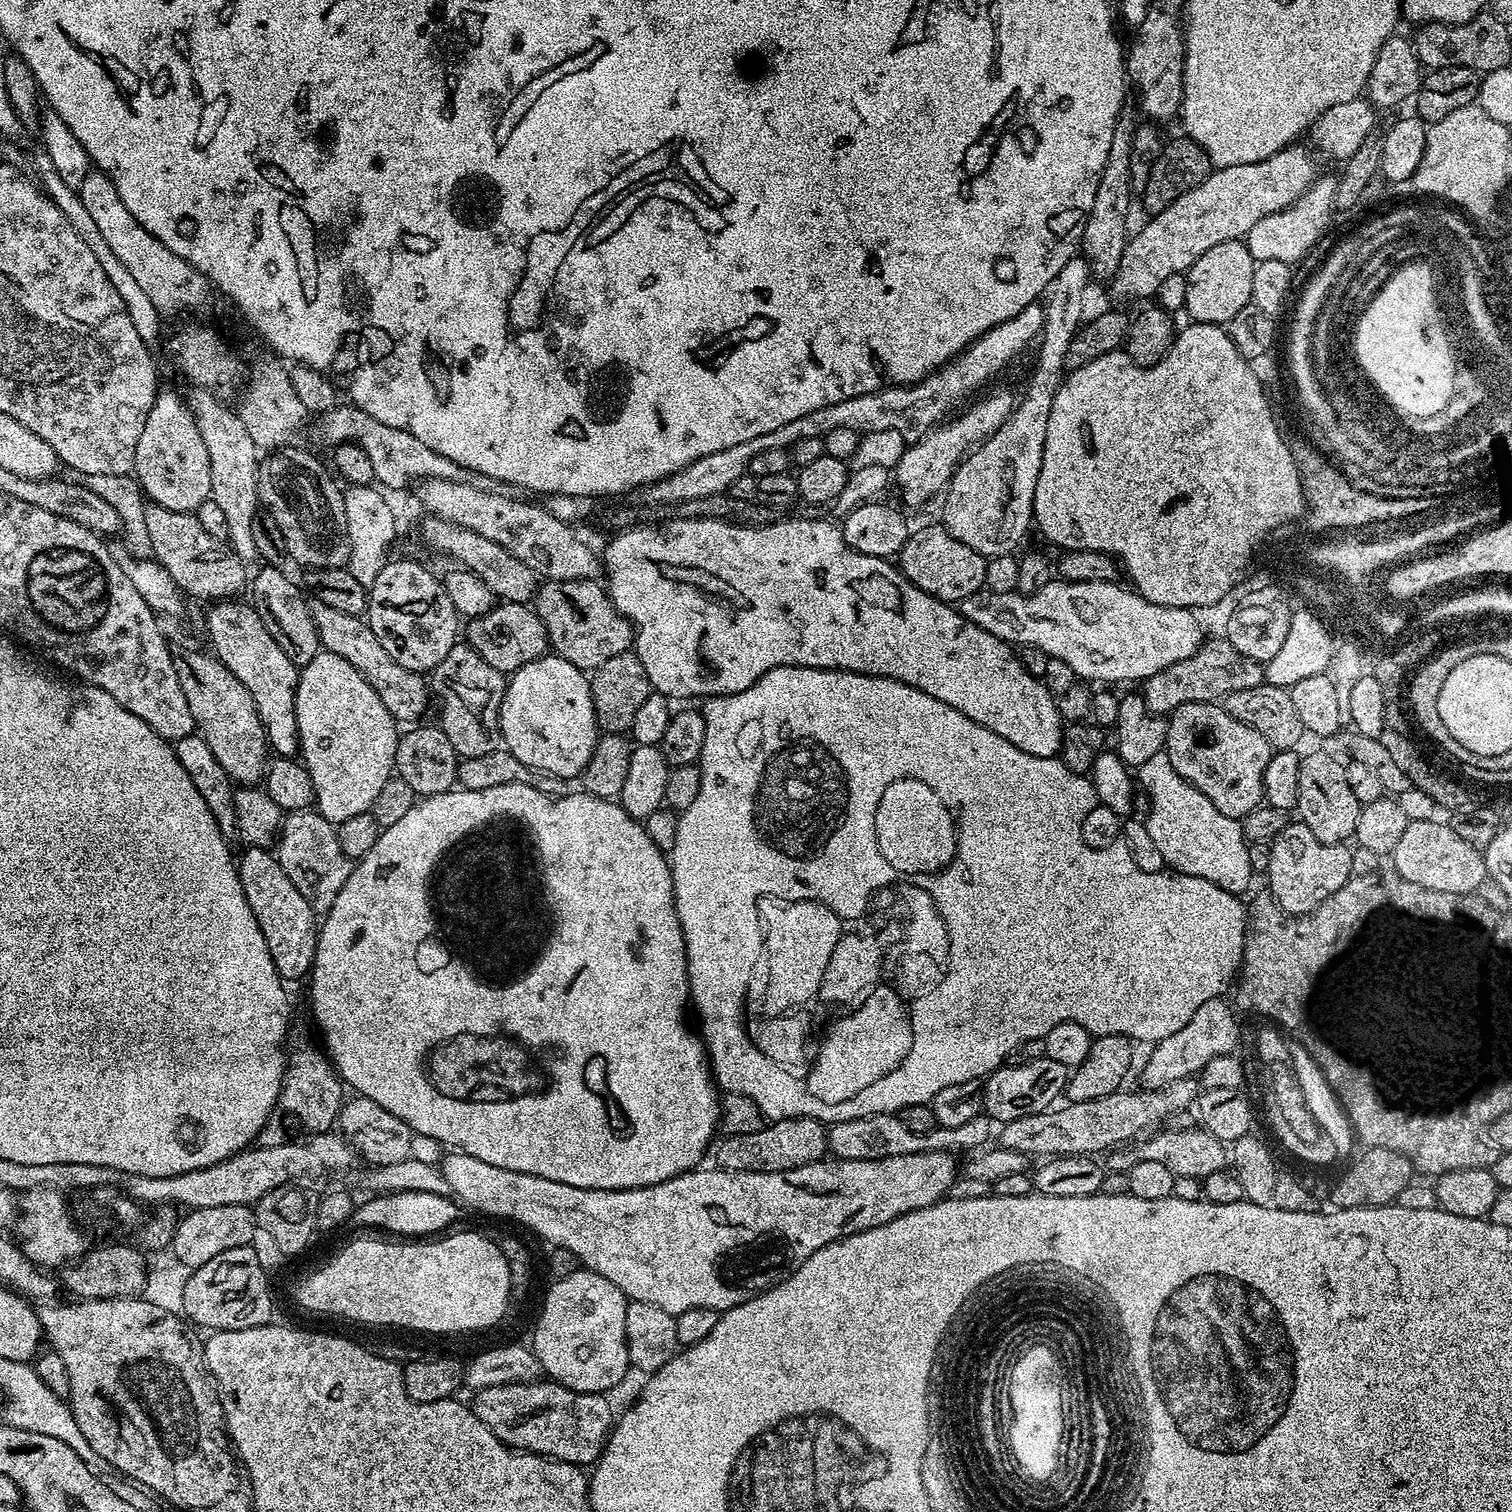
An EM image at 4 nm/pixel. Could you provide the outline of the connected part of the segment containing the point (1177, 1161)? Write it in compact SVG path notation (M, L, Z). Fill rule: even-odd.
M1195 1127L1168 1128L1165 1132L1154 1133L1149 1140L1144 1140L1141 1144L1133 1143L1131 1146L1117 1147L1107 1153L1107 1171L1128 1173L1138 1162L1159 1162L1161 1166L1167 1166L1176 1176L1185 1176L1200 1181L1210 1174L1225 1171L1230 1160L1225 1141L1214 1138L1214 1134L1204 1131L1203 1127Z

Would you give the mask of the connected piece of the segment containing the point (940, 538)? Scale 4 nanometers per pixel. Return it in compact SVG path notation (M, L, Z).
M939 523L928 524L909 535L898 557L898 567L918 590L945 602L959 602L985 587L988 560L982 554L970 550L958 542Z

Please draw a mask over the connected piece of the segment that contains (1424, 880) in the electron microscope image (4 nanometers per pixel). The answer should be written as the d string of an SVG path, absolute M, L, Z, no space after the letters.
M1408 821L1398 846L1394 846L1390 857L1395 875L1414 882L1414 886L1426 886L1426 890L1440 890L1446 894L1472 894L1479 889L1488 876L1481 849L1470 846L1463 838L1454 834L1451 823Z

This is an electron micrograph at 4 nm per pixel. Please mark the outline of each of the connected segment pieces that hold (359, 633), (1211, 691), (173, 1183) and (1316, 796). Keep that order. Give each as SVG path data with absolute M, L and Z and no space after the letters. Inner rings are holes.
M317 599L311 601L311 606L321 649L346 658L346 662L350 662L350 666L354 666L358 670L358 674L362 674L362 678L366 678L366 682L370 682L374 694L378 694L378 698L382 698L382 706L386 706L386 710L390 710L390 714L395 720L398 722L404 722L404 720L412 720L408 722L419 721L416 719L428 708L428 696L430 700L429 681L421 673L406 670L406 666L398 666L398 662L394 662L394 658L390 658L390 654L386 654L382 642L378 642L378 634L374 634L374 630L370 630L367 619L354 614L342 614L342 610L334 610L334 606L326 606L326 602Z
M1231 639L1208 640L1190 658L1158 670L1149 680L1143 681L1142 695L1148 708L1157 714L1170 714L1178 706L1195 700L1220 702L1234 690L1250 690L1250 686L1265 683L1265 665L1259 660L1250 658L1234 647Z
M337 1131L315 1133L308 1142L288 1142L270 1146L252 1146L202 1170L190 1170L170 1178L149 1178L146 1175L123 1173L116 1188L140 1204L186 1204L189 1209L213 1206L254 1205L268 1192L291 1185L312 1174L348 1169L358 1160L357 1149ZM176 1203L176 1204L175 1204Z
M1312 752L1301 755L1298 770L1298 802L1295 811L1300 812L1299 823L1310 826L1310 831L1318 842L1343 844L1356 835L1358 814L1361 804L1350 791L1350 782L1346 779L1346 767L1339 764L1328 752Z

